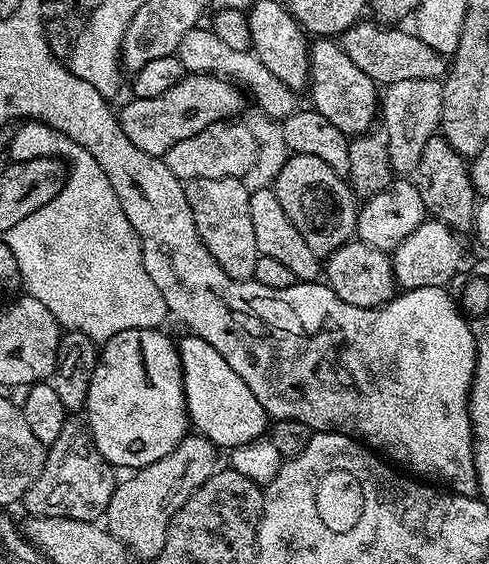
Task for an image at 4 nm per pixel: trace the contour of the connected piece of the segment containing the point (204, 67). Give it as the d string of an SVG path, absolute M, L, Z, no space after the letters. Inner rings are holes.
M194 28L187 32L179 42L176 56L183 64L186 72L191 74L215 74L219 78L228 78L230 82L243 88L248 97L250 94L257 101L255 106L258 111L276 120L283 120L299 109L298 91L287 88L287 84L283 84L283 80L279 80L279 76L274 76L261 63L256 54L249 50L235 52L235 48L223 44L223 40L219 40L219 36L215 36L212 29L201 29Z

